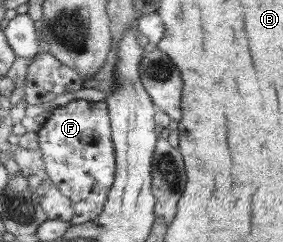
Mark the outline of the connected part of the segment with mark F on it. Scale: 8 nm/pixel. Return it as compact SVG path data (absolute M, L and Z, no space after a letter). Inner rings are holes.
M71 100L50 112L51 116L36 132L38 150L47 176L55 188L71 202L73 217L69 224L83 226L102 213L117 168L106 104L103 101Z

